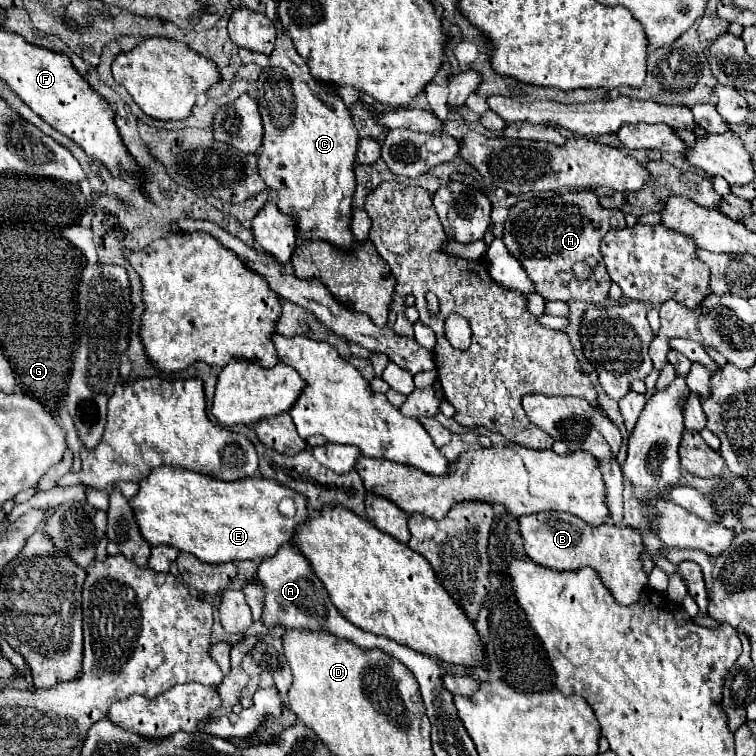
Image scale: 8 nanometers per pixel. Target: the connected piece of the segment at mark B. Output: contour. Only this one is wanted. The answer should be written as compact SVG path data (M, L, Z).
M538 512L520 516L518 530L524 538L526 556L532 562L560 572L590 566L598 572L602 584L612 592L618 604L628 606L638 602L640 594L648 586L648 574L642 566L642 556L646 554L646 548L638 530L616 524L590 526L568 512Z

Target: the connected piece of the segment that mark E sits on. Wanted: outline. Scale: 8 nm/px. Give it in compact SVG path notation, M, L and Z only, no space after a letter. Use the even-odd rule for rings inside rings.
M160 466L156 470L152 470L146 478L142 478L138 482L138 492L130 500L130 504L132 504L132 512L134 512L136 524L140 528L140 534L150 546L168 544L180 552L194 554L208 564L270 558L270 556L274 556L274 552L280 546L284 546L292 540L296 526L300 522L308 520L306 498L274 480L266 480L262 476L250 476L250 478L238 480L238 482L224 482L224 480L208 478L204 474L196 474L196 472L184 470L184 468L168 468L168 466ZM284 498L294 500L294 504L296 504L294 516L284 516L278 510L278 504Z

